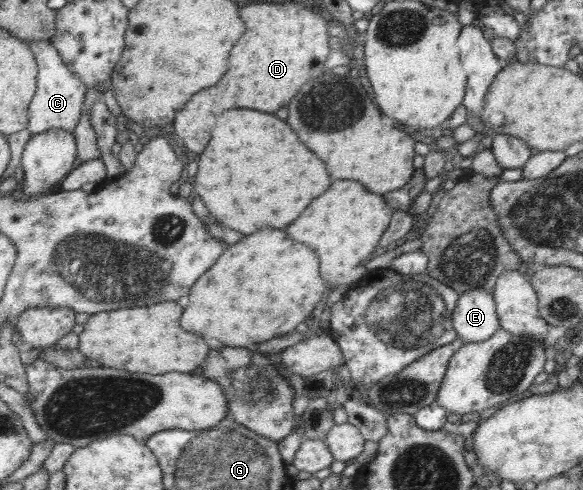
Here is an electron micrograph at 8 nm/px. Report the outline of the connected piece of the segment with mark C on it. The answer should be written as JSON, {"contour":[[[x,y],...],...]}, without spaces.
{"contour":[[[23,40],[29,44],[37,61],[37,91],[29,106],[29,124],[27,129],[32,135],[45,133],[51,129],[67,130],[73,134],[84,108],[87,89],[79,76],[70,70],[59,51],[50,41]]]}

